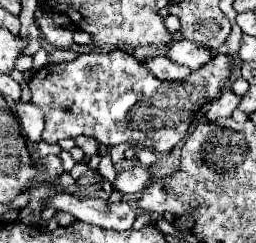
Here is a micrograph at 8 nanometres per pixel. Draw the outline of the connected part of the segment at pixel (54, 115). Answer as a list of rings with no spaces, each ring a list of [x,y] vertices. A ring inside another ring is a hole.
[[[119,49],[111,53],[85,53],[71,63],[45,65],[29,79],[31,101],[45,113],[41,139],[57,143],[59,139],[86,135],[107,147],[131,143],[131,147],[169,153],[185,139],[195,113],[219,97],[231,79],[233,63],[235,57],[231,55],[215,55],[185,81],[157,81],[143,63]]]

